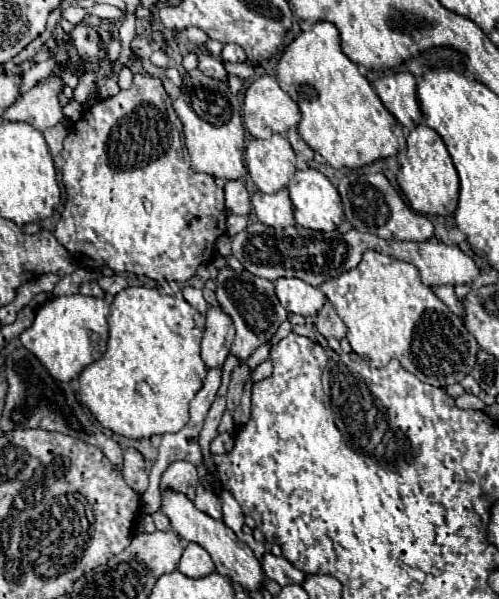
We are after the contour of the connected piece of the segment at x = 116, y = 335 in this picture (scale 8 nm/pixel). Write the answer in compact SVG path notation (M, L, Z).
M127 287L121 293L117 293L107 317L107 351L99 361L85 367L79 375L81 403L93 413L93 417L105 429L111 429L113 433L131 439L149 439L155 433L163 435L179 431L189 421L189 403L201 389L203 379L207 375L207 365L199 355L206 313L207 311L205 315L201 315L181 295L165 295L159 289Z

